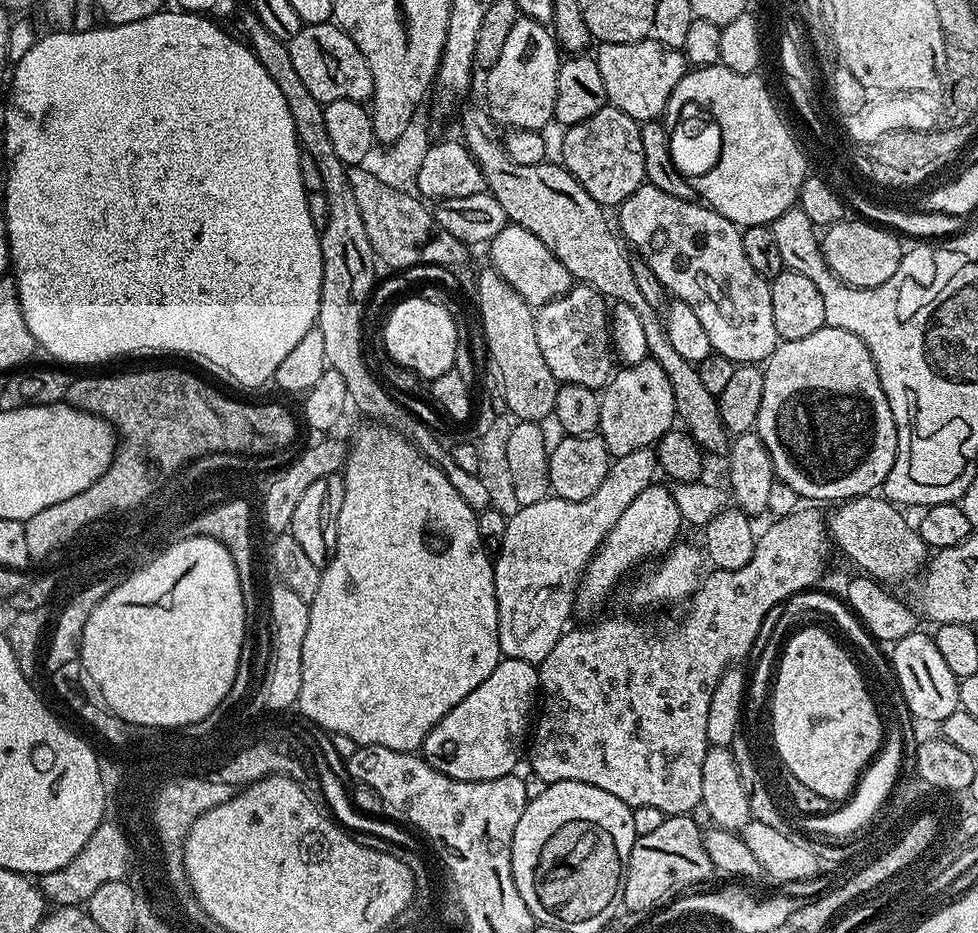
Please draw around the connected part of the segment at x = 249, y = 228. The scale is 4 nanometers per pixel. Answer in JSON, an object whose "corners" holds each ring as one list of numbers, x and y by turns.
{"corners":[[161,10,161,11,158,11,158,12,155,12,155,13,154,13,154,14,150,14,150,18,142,18,142,19,141,19,141,20,135,20,135,21,134,21,134,22,126,22,126,23,125,23,125,24,114,24,114,23,109,23,109,24,108,24,108,25,107,25,107,26,104,26,104,27,108,27,108,28,96,28,96,29,95,29,95,27,93,27,93,28,92,28,92,29,91,29,91,31,88,31,88,30,87,30,87,31,85,31,85,32,78,32,78,31,75,31,75,30,73,30,73,31,69,31,69,32,62,32,62,31,49,31,49,32,48,32,48,33,47,33,47,35,48,35,48,36,44,36,44,35,41,35,41,36,40,36,40,37,39,37,39,39,37,39,37,41,36,41,36,44,34,44,34,45,32,45,32,46,30,46,30,50,28,50,28,51,26,51,26,54,25,54,25,55,23,55,23,57,22,57,22,58,21,58,21,60,20,60,20,61,18,61,18,62,16,62,16,63,15,63,15,64,14,64,14,67,13,67,13,68,12,68,12,69,11,69,11,72,12,72,12,71,13,71,13,72,12,72,12,93,10,93,10,94,9,94,9,96,8,96,8,105,6,105,6,106,5,106,5,108,4,108,4,152,5,152,5,154,6,154,6,155,8,155,8,156,12,156,12,157,10,157,10,158,9,158,9,160,8,160,8,168,9,168,9,170,10,170,10,171,12,171,12,173,10,173,10,174,9,174,9,176,8,176,8,177,6,177,6,178,5,178,5,180,4,180,4,208,2,208,2,214,3,214,3,215,4,215,4,217,5,217,5,218,6,218,6,234,7,234,7,235,8,235,8,259,9,259,9,261,10,261,10,272,11,272,11,275,12,275,12,276,13,276,13,277,14,277,14,279,15,279,15,281,16,281,16,289,17,289,17,290,18,290,18,298,19,298,19,299,20,299,20,305,21,305,21,306,22,306,22,318,26,318,26,326,30,326,30,334,31,334,31,335,32,335,32,337,33,337,33,338,34,338,34,339,36,339,36,343,37,343,37,345,39,345,39,347,40,347,40,348,41,348,41,349,43,349,43,348,45,348,45,350,46,350,46,351,48,351,48,352,49,352,49,354,50,354,50,355,52,355,52,356,53,356,53,358,54,358,54,359,56,359,56,360,61,360,61,362,62,362,62,363,60,363,60,364,61,364,61,365,64,365,64,366,72,366,72,365,68,365,68,364,100,364,100,363,102,363,102,362,103,362,103,360,112,360,112,359,114,359,114,358,115,358,115,356,128,356,128,355,130,355,130,354,131,354,131,352,132,352,132,348,133,348,133,350,134,350,134,351,136,351,136,352,176,352,176,351,178,351,178,350,179,350,179,348,181,348,181,350,182,350,182,351,184,351,184,352,185,352,185,354,186,354,186,355,188,355,188,356,201,356,201,358,202,358,202,359,204,359,204,360,209,360,209,362,210,362,210,363,212,363,212,364,213,364,213,366,214,366,214,367,216,367,216,368,221,368,221,370,222,370,222,371,224,371,224,372,225,372,225,374,226,374,226,375,228,375,228,376,233,376,233,378,234,378,234,379,236,379,236,380,237,380,237,382,238,382,238,383,240,383,240,384,245,384,245,386,246,386,246,387,248,387,248,388,256,388,256,387,258,387,258,386,259,386,259,384,264,384,264,383,266,383,266,382,267,382,267,380,268,380,268,383,269,383,269,381,271,381,271,380,272,380,272,379,273,379,273,377,275,377,275,374,276,374,276,371,277,371,277,370,278,370,278,366,282,366,282,362,283,362,283,361,284,361,284,359,285,359,285,358,286,358,286,354,290,354,290,350,294,350,294,346,298,346,298,342,299,342,299,341,300,341,300,339,301,339,301,338,302,338,302,337,304,337,304,336,305,336,305,335,306,335,306,334,307,334,307,332,308,332,308,331,310,331,310,329,312,329,312,328,315,328,315,327,316,327,316,319,317,319,317,318,318,318,318,306,319,306,319,305,320,305,320,291,321,291,321,290,322,290,322,254,321,254,321,253,320,253,320,252,319,252,319,251,318,251,318,247,319,247,319,245,320,245,320,232,319,232,319,231,318,231,318,230,317,230,317,229,316,229,316,227,315,227,315,226,314,226,314,222,313,222,313,221,312,221,312,219,311,219,311,218,310,218,310,206,309,206,309,205,308,205,308,192,307,192,307,191,306,191,306,189,305,189,305,188,304,188,304,183,303,183,303,182,302,182,302,170,301,170,301,169,300,169,300,154,301,154,301,151,302,151,302,149,301,149,301,146,300,146,300,143,299,143,299,142,298,142,298,138,297,138,297,137,296,137,296,127,295,127,295,126,294,126,294,118,293,118,293,117,292,117,292,115,291,115,291,114,290,114,290,106,286,106,286,98,285,98,285,97,284,97,284,95,283,95,283,94,282,94,282,90,278,90,278,86,277,86,277,84,276,84,276,83,275,83,275,82,274,82,274,78,270,78,270,74,266,74,266,66,262,66,262,62,258,62,258,58,257,58,257,57,256,57,256,55,255,55,255,54,254,54,254,53,252,53,252,50,251,50,251,47,249,47,249,45,248,45,248,44,247,44,247,43,245,43,245,41,244,41,244,40,243,40,243,39,240,39,240,40,241,40,241,41,240,41,240,40,235,40,235,38,234,38,234,37,232,37,232,36,231,36,231,34,230,34,230,33,228,33,228,32,223,32,223,30,222,30,222,29,220,29,220,28,219,28,219,26,218,26,218,25,216,25,216,24,215,24,215,22,214,22,214,21,212,21,212,20,208,20,208,19,212,19,212,18,209,18,209,17,208,17,208,16,207,16,207,15,204,15,204,14,197,14,197,13,195,13,195,12,186,12,186,11,183,11,183,10,171,10,171,11,172,11,172,12,167,12,167,10]]}

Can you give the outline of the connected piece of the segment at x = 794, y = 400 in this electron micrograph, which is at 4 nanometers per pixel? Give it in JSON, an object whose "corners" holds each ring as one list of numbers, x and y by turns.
{"corners":[[824,327,822,330,814,330,806,338,794,338,793,340,780,340,777,343,774,354,763,365,764,385,762,386,762,407,758,409,758,422,754,431,760,435,766,450,770,454,772,468,776,471,776,479,786,482,786,486,798,490,798,494,805,501,832,500,831,502,843,502,853,500,856,496,867,496,883,489,884,479,890,474,890,466,894,466,894,458,898,454,898,430,894,426,894,414,890,410,890,402,882,390,882,382,878,378,878,370,870,350,850,330,841,328]]}

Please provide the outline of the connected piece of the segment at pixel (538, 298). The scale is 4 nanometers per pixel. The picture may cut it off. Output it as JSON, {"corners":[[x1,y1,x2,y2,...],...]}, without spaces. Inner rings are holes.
{"corners":[[514,223,505,224,502,230,492,239,491,244,487,245,486,252,490,259,491,267,495,268,496,273,506,281,515,292,521,296,533,309,541,308,546,302,556,300,562,294,569,292,574,281,570,270,558,262,558,258,539,238,534,238,530,230]]}

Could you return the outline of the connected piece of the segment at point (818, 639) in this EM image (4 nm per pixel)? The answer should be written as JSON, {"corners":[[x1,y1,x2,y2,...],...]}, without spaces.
{"corners":[[801,627,788,636,786,643,783,645,782,655,778,660,778,667,774,672,774,683,770,688,770,691,772,690,772,740,776,743,774,752,780,756,782,762,788,764,788,768,791,774,794,774,796,783,800,788,810,786,810,790,815,792,819,799,824,802,833,802,832,800,844,802,852,795,853,788,859,783,864,769,875,759,877,752,879,752,881,743,885,738,886,728,882,722,880,725,880,720,876,717,876,704,872,701,867,686,864,685,865,673,858,667,855,659,849,658,849,649,844,649,830,633,823,632,820,628,810,627]]}

